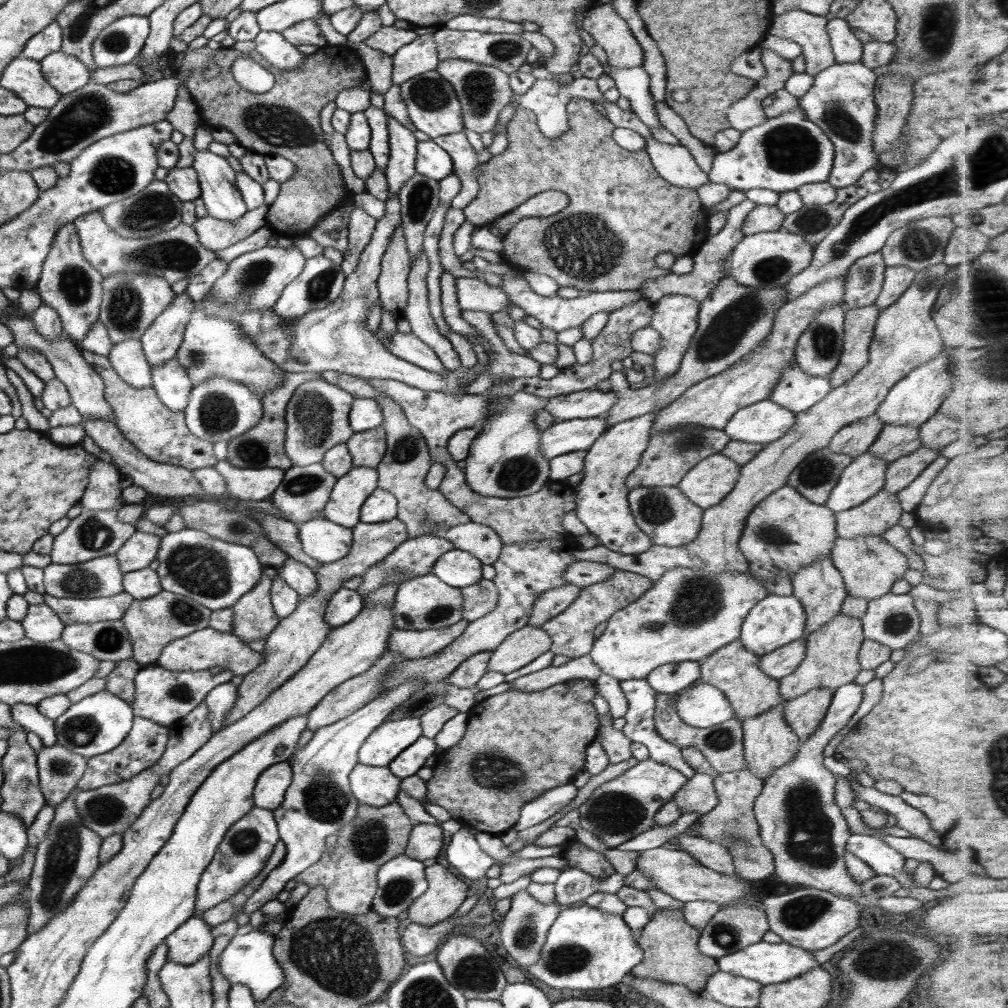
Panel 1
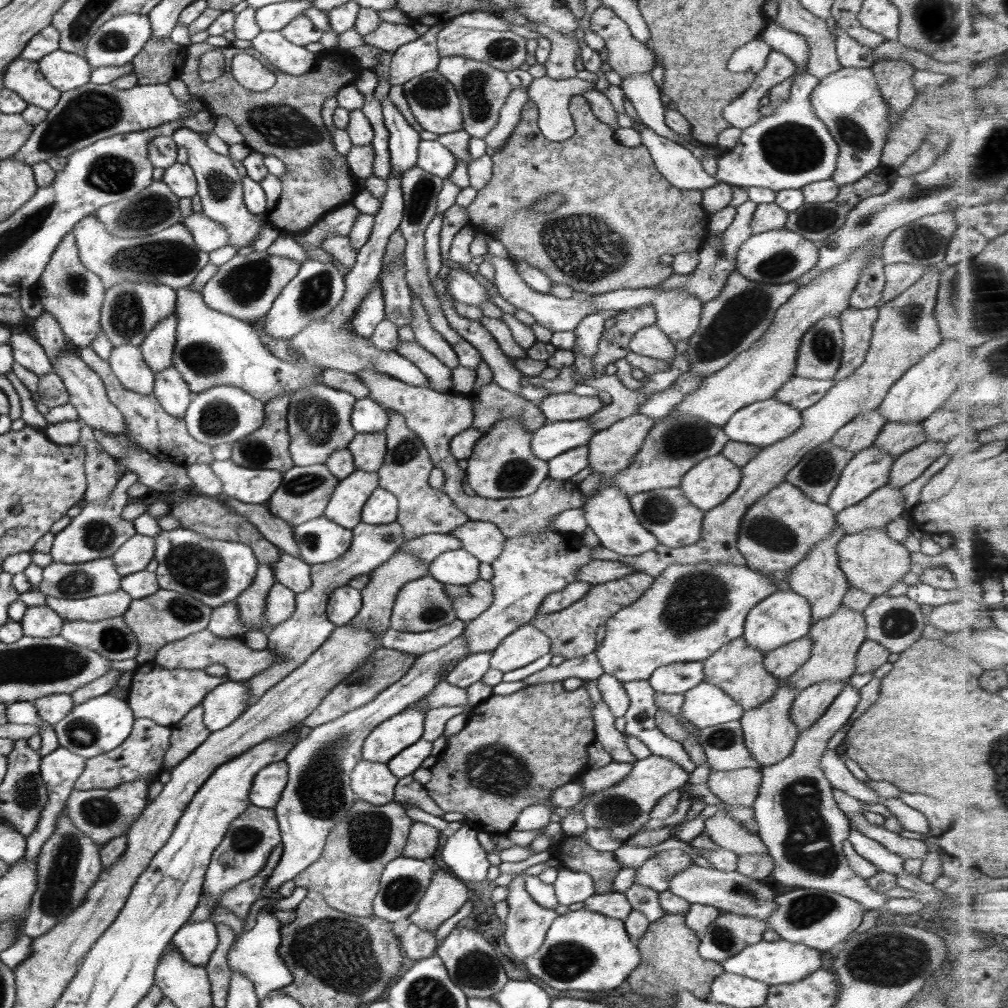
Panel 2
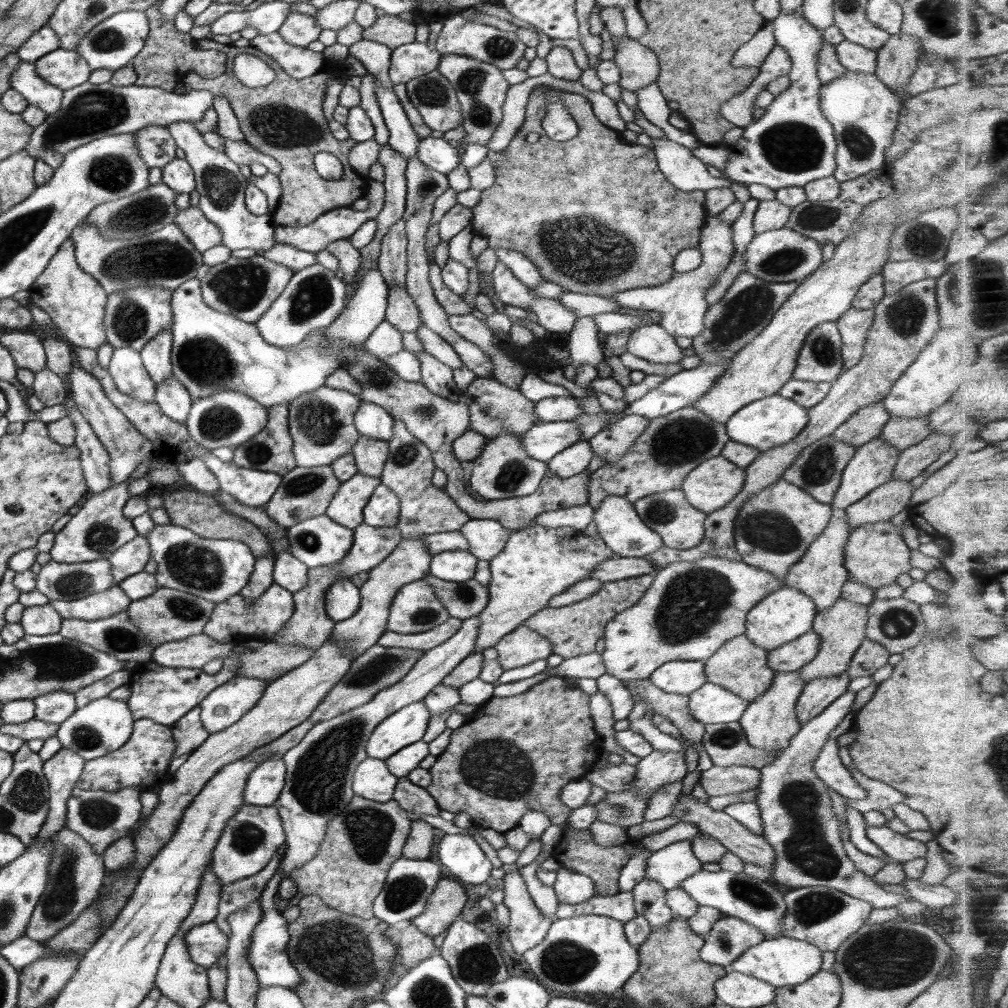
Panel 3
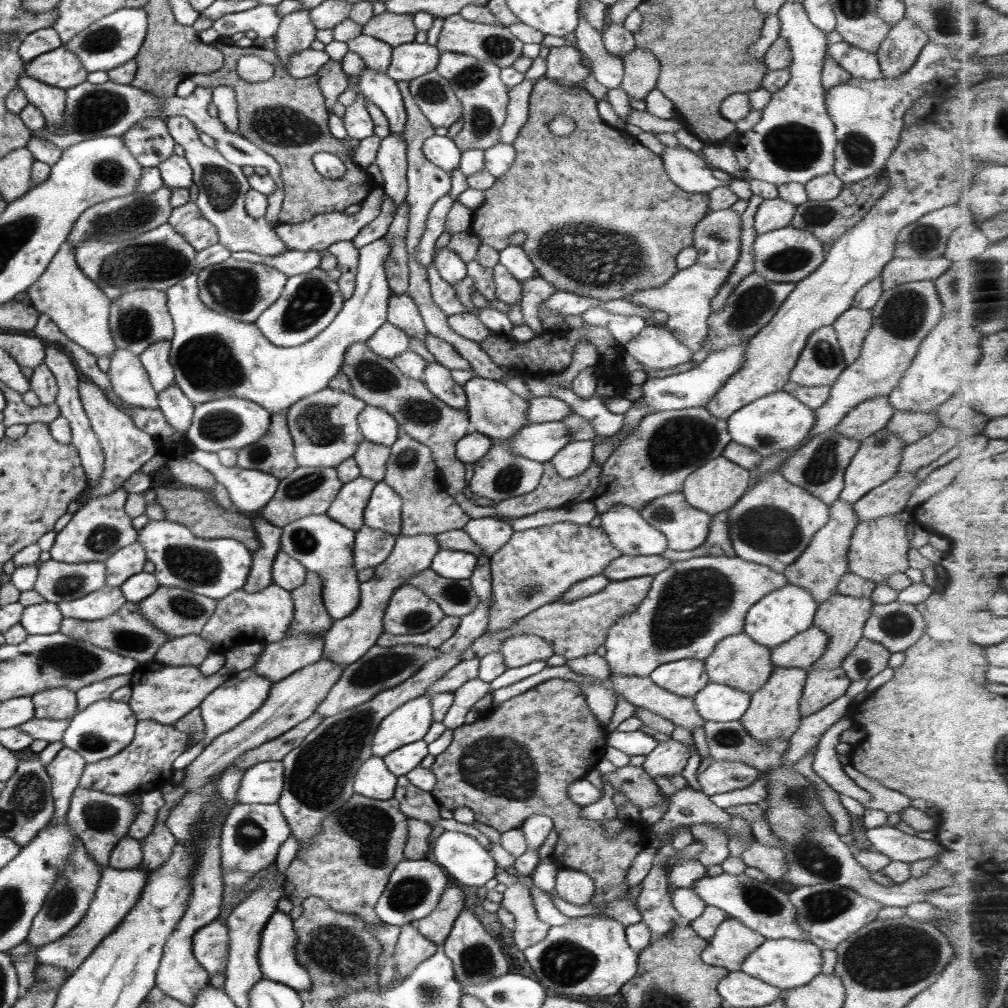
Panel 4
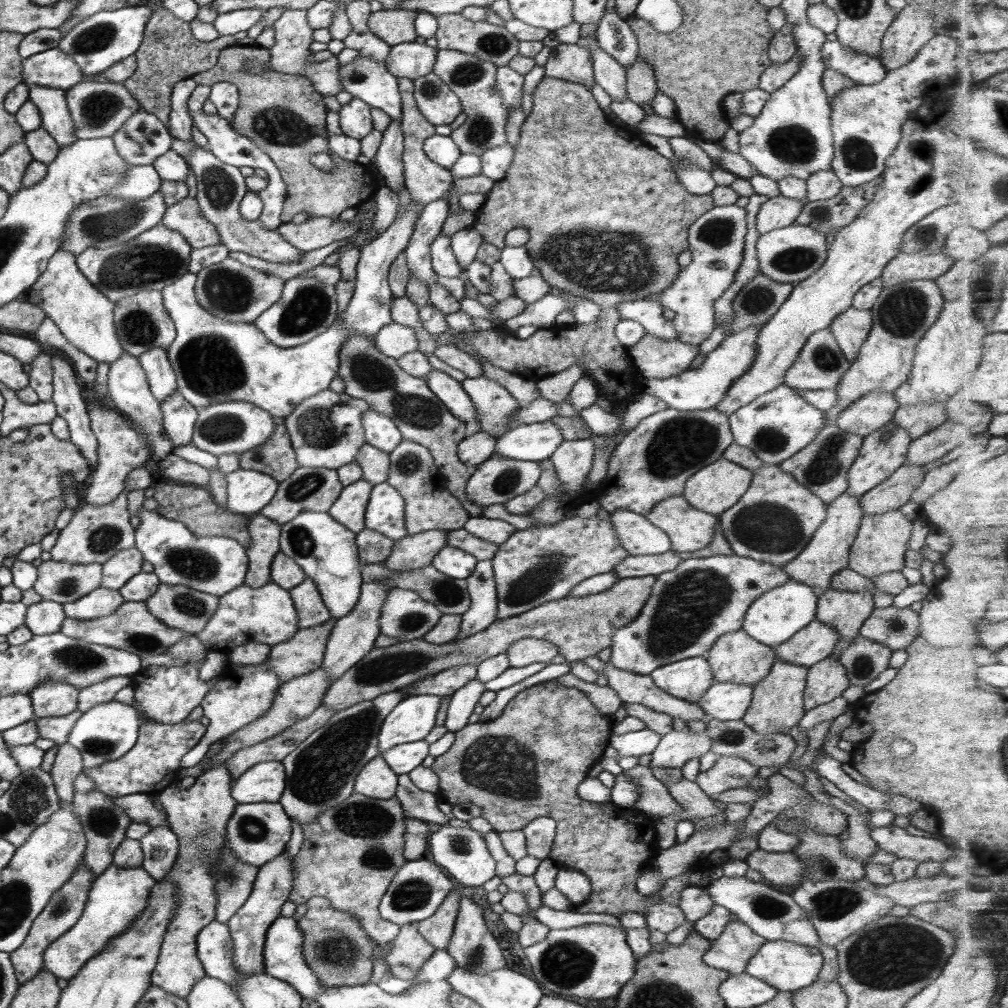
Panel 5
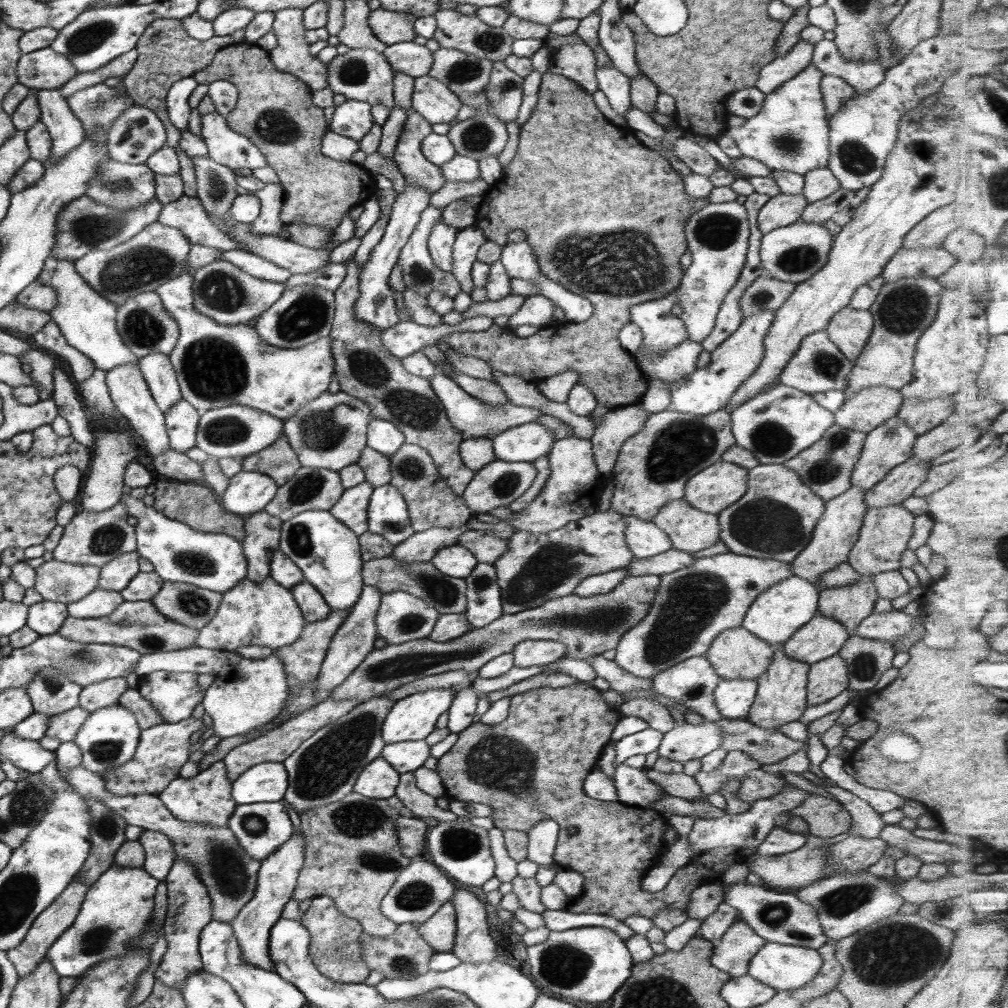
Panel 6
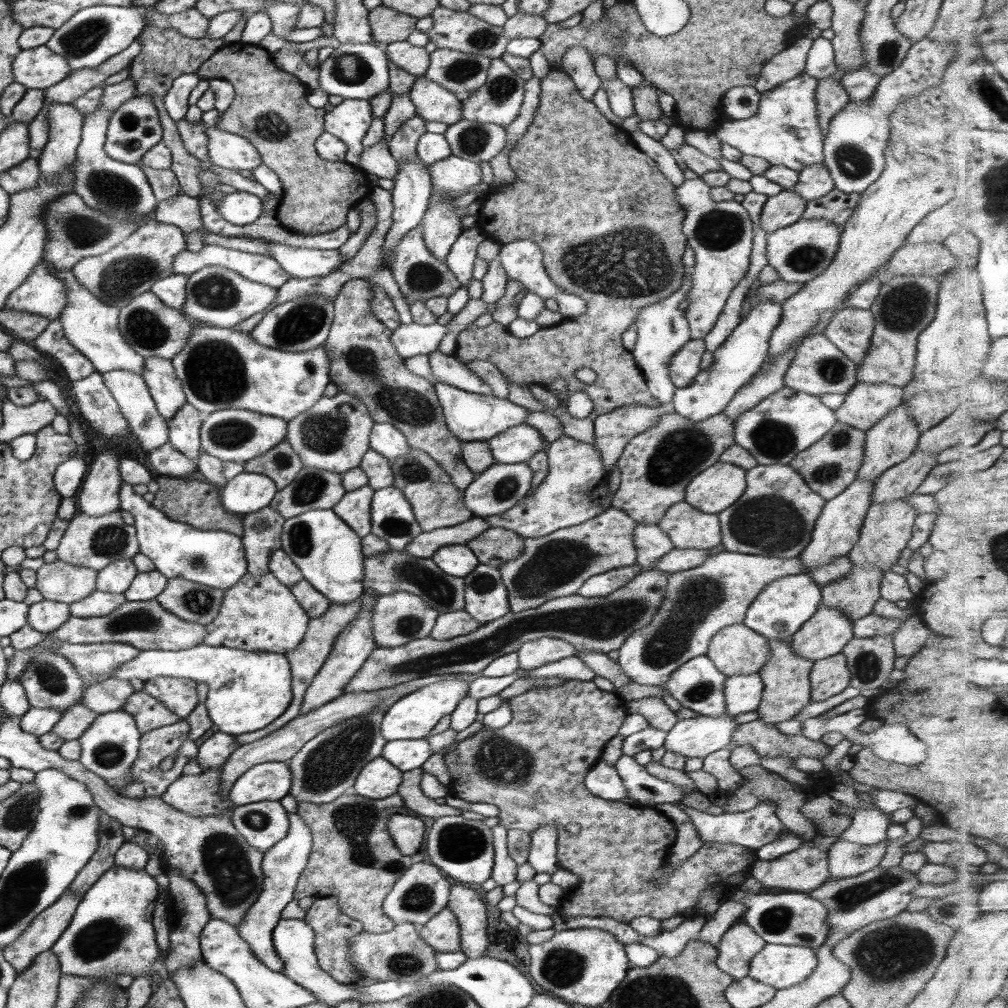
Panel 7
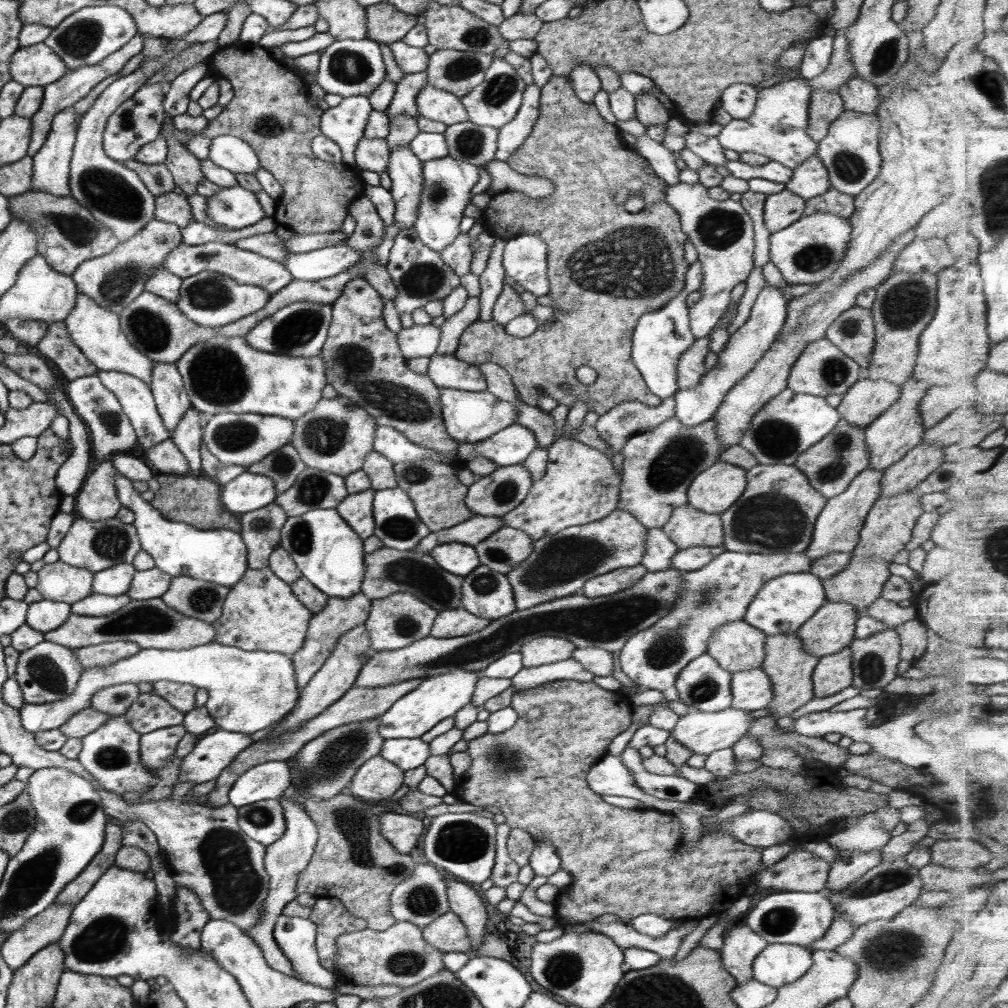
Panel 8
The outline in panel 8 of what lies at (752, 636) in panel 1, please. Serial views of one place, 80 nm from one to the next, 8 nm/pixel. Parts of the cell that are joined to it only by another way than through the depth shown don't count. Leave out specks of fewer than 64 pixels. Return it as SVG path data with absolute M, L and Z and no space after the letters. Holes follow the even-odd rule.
M810 572L786 573L763 584L748 605L743 621L765 635L795 634L825 602L822 580Z

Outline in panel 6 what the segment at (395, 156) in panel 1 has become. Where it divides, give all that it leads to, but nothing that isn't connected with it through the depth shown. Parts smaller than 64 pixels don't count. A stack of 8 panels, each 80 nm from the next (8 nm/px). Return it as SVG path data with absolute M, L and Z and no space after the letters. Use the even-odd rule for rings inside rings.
M352 48L347 54L338 54L328 64L328 82L335 94L343 94L347 99L383 104L390 110L395 107L392 92L395 71L387 63L384 54L374 49Z

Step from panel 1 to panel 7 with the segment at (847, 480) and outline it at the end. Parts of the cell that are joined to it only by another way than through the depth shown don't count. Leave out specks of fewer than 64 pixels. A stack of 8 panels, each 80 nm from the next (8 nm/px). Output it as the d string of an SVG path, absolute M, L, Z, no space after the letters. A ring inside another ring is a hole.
M907 397L904 398L903 404L897 406L872 428L865 431L865 455L860 468L857 470L857 478L860 480L875 481L885 470L906 460L917 448L921 432L914 419L907 413L905 399Z

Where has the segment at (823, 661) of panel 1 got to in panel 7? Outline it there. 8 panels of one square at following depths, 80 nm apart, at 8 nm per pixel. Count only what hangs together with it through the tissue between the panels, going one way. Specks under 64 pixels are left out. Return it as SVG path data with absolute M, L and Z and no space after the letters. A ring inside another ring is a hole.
M853 565L848 576L821 587L821 604L841 610L852 622L870 614L875 602L881 597L879 590L883 572L884 570L880 568L872 567L864 570Z

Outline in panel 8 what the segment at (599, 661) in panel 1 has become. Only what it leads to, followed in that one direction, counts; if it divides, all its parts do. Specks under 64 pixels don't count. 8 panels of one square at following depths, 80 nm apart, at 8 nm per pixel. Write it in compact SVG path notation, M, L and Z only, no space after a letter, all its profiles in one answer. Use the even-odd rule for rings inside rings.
M725 550L722 554L715 556L706 566L695 571L683 571L683 583L677 590L677 599L674 601L673 609L670 609L667 616L658 619L650 628L630 637L623 644L622 650L619 650L620 656L618 658L620 658L621 670L640 688L659 690L663 692L665 702L676 702L679 700L679 694L675 687L677 674L691 660L707 652L708 639L712 632L722 624L743 620L748 605L765 582L786 573L808 573L812 563L813 561L805 555L805 552L766 555Z

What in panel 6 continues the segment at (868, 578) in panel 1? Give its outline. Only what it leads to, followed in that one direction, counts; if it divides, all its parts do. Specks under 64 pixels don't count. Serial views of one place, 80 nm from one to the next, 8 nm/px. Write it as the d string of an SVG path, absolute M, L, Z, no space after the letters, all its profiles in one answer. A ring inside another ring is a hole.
M901 504L869 508L859 531L858 540L850 549L847 562L860 574L876 574L901 567L902 553L907 549L908 541L913 535L915 516L908 512Z

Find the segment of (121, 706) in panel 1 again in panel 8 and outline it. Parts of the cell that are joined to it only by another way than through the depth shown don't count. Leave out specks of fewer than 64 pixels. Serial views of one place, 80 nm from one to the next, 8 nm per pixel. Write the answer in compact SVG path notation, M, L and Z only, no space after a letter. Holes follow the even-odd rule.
M124 715L111 717L98 730L82 738L78 763L96 780L106 792L122 796L126 792L144 794L158 782L158 777L140 763L139 740L141 734L130 728Z

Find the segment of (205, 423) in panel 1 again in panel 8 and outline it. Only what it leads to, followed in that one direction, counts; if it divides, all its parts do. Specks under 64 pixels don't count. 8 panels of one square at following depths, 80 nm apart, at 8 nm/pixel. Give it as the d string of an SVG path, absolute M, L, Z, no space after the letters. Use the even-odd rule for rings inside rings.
M221 412L212 415L206 423L201 439L206 448L225 465L248 466L260 462L270 452L278 451L290 443L294 434L293 422L282 416Z

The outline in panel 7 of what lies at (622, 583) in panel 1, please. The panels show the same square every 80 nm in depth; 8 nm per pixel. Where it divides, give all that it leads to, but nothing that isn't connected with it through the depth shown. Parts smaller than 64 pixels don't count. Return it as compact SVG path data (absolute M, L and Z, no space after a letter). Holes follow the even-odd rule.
M642 570L629 583L606 596L589 599L574 594L553 598L538 608L510 611L502 618L480 625L474 632L450 640L426 637L394 648L376 646L343 692L372 692L435 674L480 674L496 658L516 653L525 642L542 637L565 640L577 652L608 653L618 650L626 637L646 626L657 614L666 594L667 574L659 570Z

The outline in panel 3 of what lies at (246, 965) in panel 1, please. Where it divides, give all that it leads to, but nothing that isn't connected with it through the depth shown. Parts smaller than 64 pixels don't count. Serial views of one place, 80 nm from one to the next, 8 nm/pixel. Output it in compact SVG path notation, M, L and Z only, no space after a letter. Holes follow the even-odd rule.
M281 865L268 884L266 884L259 898L262 916L255 930L252 931L251 941L247 950L248 962L257 972L259 988L266 988L267 986L274 985L290 988L291 986L300 984L302 978L302 976L299 976L297 973L296 968L290 964L290 959L287 957L286 947L287 940L289 939L287 931L288 922L282 917L282 913L277 909L274 899L279 884L285 877L284 873L280 871L280 867Z

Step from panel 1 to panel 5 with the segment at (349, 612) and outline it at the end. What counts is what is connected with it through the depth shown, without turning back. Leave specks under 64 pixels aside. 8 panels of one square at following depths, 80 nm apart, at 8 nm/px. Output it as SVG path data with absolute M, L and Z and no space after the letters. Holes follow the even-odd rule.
M301 512L296 518L281 525L279 549L293 558L305 575L314 580L323 603L332 617L341 619L358 602L362 582L356 534L345 528L327 512Z

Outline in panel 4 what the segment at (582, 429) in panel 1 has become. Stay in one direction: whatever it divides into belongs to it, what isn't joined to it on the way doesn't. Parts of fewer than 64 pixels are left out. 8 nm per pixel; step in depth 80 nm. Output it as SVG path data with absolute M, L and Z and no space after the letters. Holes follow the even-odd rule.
M564 421L528 424L507 439L515 455L546 463L571 441Z

